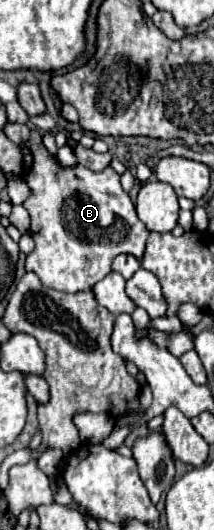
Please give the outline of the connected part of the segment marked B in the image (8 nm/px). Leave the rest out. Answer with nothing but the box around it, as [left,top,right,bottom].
[22,132,146,292]

